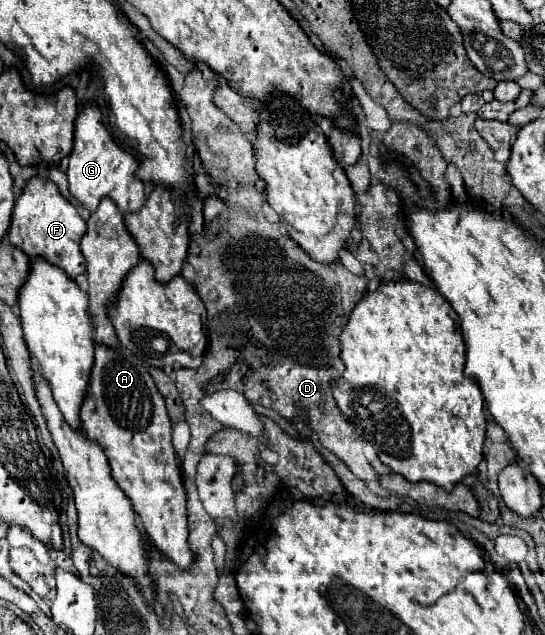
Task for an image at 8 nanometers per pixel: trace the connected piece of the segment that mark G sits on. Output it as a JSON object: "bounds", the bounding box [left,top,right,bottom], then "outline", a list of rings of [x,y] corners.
{"bounds":[67,102,145,214],"outline":[[[95,102],[83,106],[75,118],[75,140],[73,140],[73,150],[69,154],[69,168],[67,168],[71,194],[89,212],[93,212],[99,206],[103,196],[109,196],[117,204],[121,214],[137,212],[145,204],[145,186],[135,176],[137,170],[139,170],[139,160],[115,144],[109,130],[101,122],[99,106]]]}

